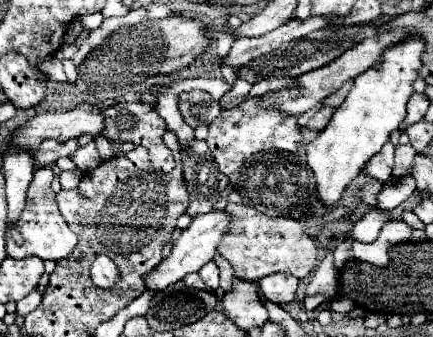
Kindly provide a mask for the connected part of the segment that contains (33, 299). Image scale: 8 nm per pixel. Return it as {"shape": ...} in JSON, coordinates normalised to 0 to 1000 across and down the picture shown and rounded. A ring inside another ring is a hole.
{"shape":[[[76,864],[76,869],[67,869],[58,887],[48,887],[48,893],[39,893],[39,935],[48,935],[48,941],[58,941],[67,923],[76,923],[85,905],[90,905],[90,893],[95,893],[95,875],[85,869],[85,864]]]}

